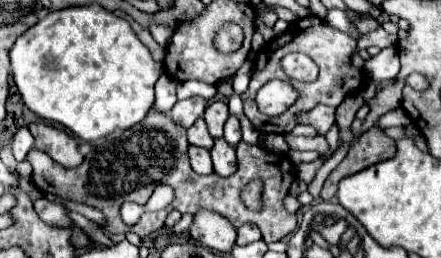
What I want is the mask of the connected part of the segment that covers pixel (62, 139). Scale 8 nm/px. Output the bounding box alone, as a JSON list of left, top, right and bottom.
[29,123,83,167]

